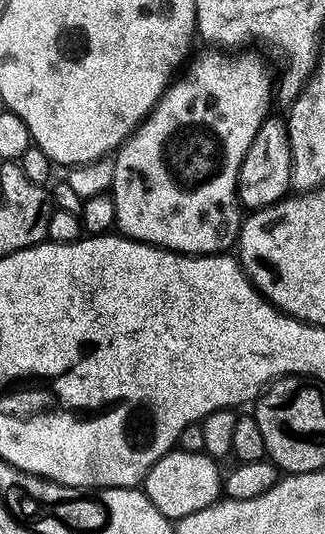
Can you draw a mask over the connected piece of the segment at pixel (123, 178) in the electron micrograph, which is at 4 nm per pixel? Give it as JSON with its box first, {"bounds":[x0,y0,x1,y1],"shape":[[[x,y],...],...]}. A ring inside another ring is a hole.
{"bounds":[109,51,273,255],"shape":[[[207,51],[195,61],[192,69],[184,68],[172,80],[171,84],[163,93],[163,98],[151,110],[150,115],[139,124],[138,129],[119,146],[114,154],[115,174],[113,183],[109,190],[110,196],[114,198],[116,207],[115,225],[118,232],[125,237],[131,237],[134,241],[144,241],[146,245],[159,245],[163,249],[172,249],[175,253],[190,253],[192,255],[202,255],[204,253],[227,253],[228,250],[238,242],[239,230],[241,228],[241,217],[235,214],[237,210],[237,198],[239,196],[239,172],[241,163],[257,135],[257,131],[269,116],[267,108],[273,101],[273,77],[267,74],[267,69],[263,66],[263,61],[259,57],[254,57],[251,53],[240,52],[232,55],[227,51]]]}

